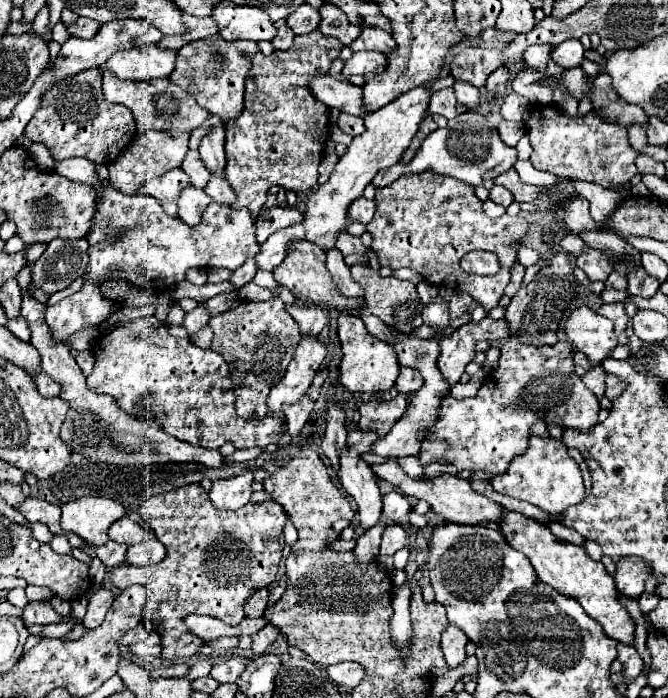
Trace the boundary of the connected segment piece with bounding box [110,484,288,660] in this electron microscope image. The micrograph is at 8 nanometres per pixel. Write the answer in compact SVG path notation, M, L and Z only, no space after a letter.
M188 484L158 496L148 498L140 506L142 518L148 522L148 526L154 530L158 540L166 546L166 558L156 566L130 566L122 564L120 568L114 568L110 572L110 580L116 584L116 588L124 590L132 584L144 584L148 588L148 598L144 604L144 622L152 626L162 636L162 658L176 660L176 658L190 658L196 654L202 646L202 640L196 638L184 622L180 622L188 614L208 614L214 618L220 618L222 622L236 626L244 618L244 600L254 594L254 590L266 588L274 582L282 558L284 548L284 524L288 522L288 516L280 504L274 500L266 500L262 504L246 504L240 510L218 510L210 500L208 494L200 484Z

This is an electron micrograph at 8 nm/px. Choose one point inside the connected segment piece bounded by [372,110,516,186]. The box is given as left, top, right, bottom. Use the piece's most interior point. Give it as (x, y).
(470, 148)

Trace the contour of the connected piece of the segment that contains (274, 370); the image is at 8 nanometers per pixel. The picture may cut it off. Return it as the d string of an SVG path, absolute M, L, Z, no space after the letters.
M280 298L266 302L240 300L236 308L212 316L208 326L214 332L210 348L214 352L220 352L230 368L232 390L236 396L236 414L246 420L264 418L268 412L266 396L276 380L284 376L290 356L300 342L300 328L296 320L286 312Z

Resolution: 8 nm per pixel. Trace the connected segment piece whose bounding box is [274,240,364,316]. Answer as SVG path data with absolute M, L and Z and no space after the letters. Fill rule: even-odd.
M296 242L290 250L288 256L284 258L284 262L274 270L274 278L278 284L286 286L300 304L316 304L328 310L336 310L340 314L352 314L352 316L360 316L362 308L364 308L364 300L362 298L348 298L344 296L338 288L336 282L332 280L328 268L326 268L326 254L322 248L318 248L312 242Z

